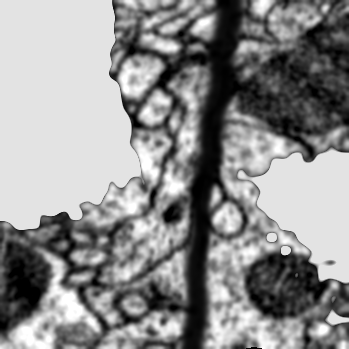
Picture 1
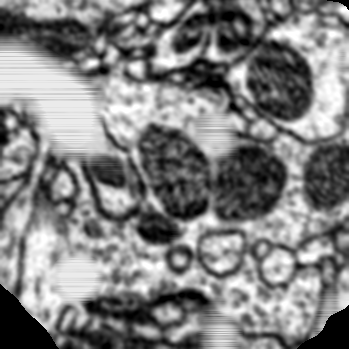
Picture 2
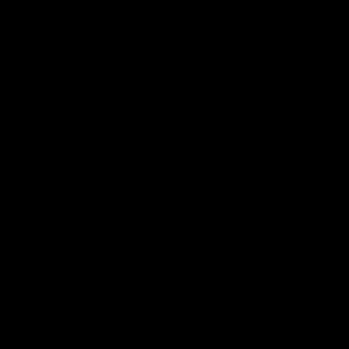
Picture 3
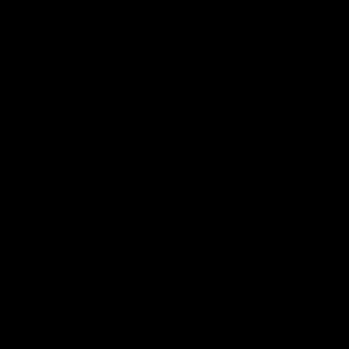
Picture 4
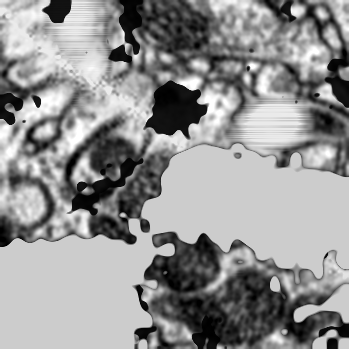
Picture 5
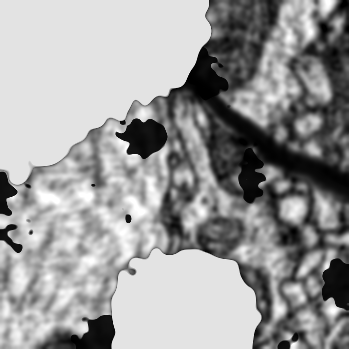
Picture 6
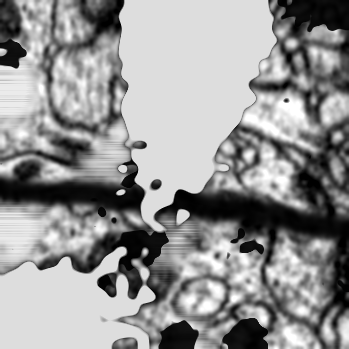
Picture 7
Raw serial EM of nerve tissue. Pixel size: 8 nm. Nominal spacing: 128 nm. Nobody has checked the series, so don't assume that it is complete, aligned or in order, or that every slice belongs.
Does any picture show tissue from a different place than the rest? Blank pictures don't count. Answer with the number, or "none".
6

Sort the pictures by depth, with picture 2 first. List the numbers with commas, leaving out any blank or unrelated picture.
2, 5, 7, 1

